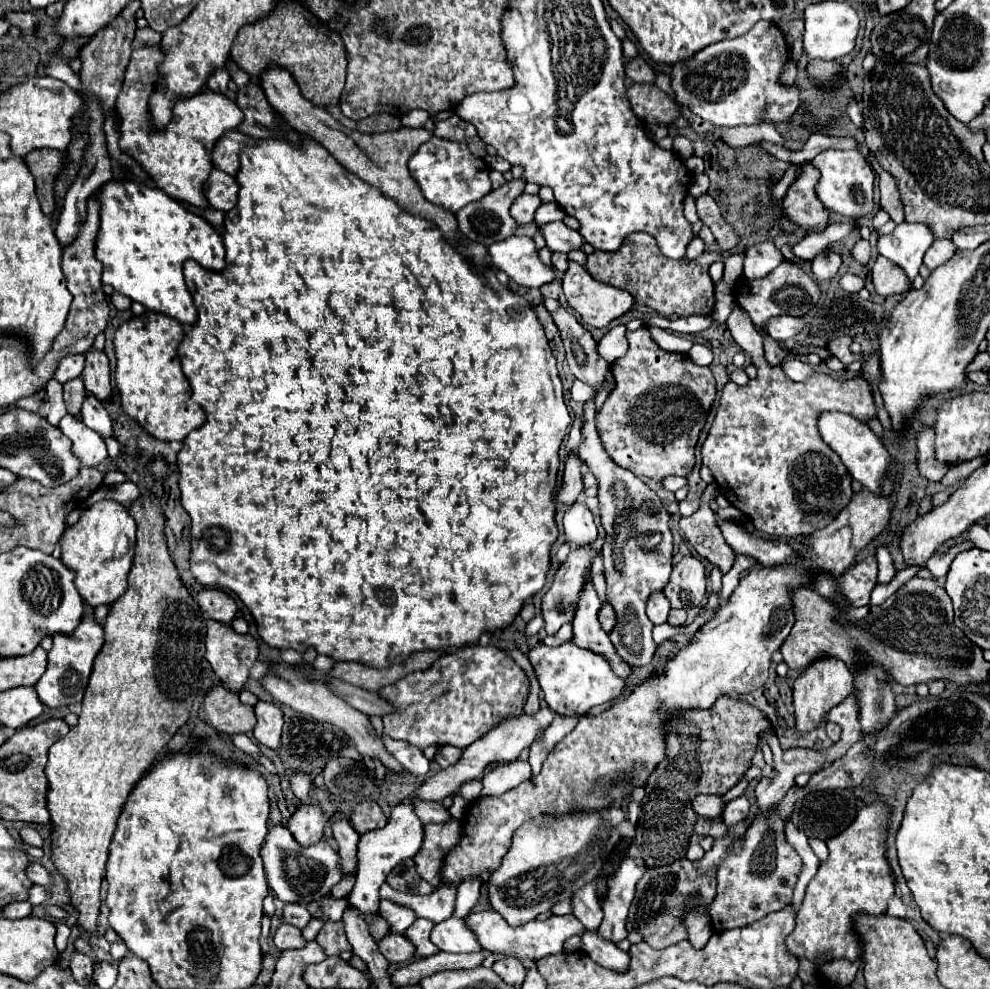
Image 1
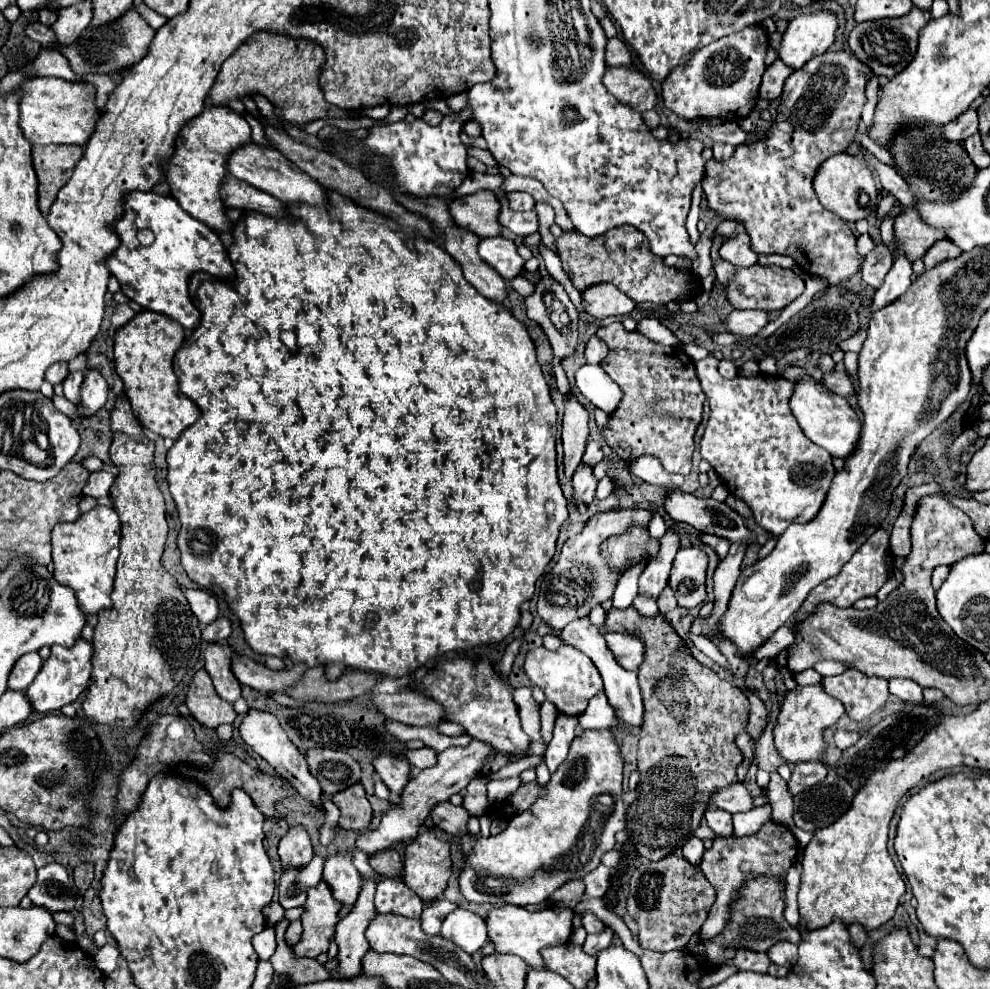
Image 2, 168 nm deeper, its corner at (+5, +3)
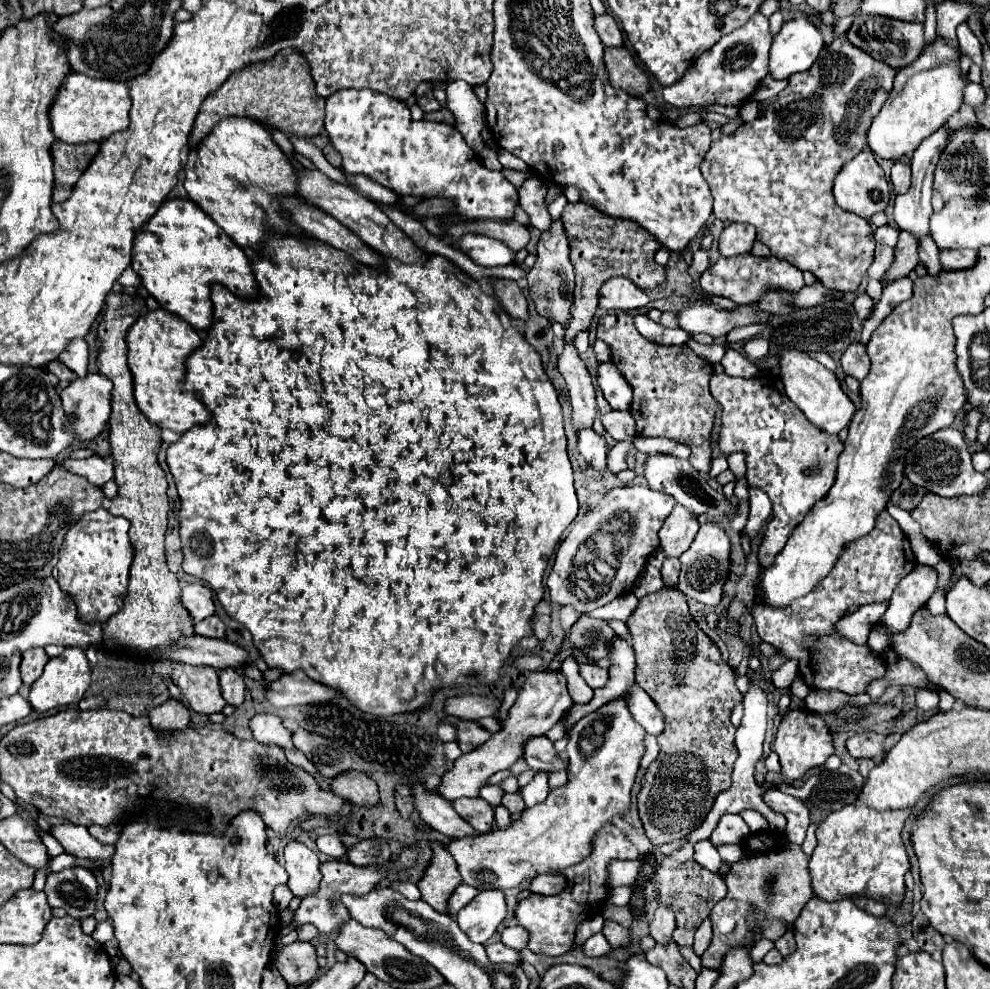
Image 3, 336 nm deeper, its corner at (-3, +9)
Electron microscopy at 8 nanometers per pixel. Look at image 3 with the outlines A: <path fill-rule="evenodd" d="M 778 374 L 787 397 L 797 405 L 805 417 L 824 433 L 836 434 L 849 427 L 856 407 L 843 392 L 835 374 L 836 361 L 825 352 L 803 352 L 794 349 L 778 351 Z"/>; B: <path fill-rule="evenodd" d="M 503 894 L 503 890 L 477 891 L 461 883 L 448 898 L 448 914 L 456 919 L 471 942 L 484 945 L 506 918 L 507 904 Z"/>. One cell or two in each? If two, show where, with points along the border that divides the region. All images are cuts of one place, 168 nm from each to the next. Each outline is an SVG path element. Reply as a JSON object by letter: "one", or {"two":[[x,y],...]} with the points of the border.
{"A":{"two":[[806,353],[820,362],[834,373]]},"B":{"two":[[478,891],[466,904],[455,917]]}}

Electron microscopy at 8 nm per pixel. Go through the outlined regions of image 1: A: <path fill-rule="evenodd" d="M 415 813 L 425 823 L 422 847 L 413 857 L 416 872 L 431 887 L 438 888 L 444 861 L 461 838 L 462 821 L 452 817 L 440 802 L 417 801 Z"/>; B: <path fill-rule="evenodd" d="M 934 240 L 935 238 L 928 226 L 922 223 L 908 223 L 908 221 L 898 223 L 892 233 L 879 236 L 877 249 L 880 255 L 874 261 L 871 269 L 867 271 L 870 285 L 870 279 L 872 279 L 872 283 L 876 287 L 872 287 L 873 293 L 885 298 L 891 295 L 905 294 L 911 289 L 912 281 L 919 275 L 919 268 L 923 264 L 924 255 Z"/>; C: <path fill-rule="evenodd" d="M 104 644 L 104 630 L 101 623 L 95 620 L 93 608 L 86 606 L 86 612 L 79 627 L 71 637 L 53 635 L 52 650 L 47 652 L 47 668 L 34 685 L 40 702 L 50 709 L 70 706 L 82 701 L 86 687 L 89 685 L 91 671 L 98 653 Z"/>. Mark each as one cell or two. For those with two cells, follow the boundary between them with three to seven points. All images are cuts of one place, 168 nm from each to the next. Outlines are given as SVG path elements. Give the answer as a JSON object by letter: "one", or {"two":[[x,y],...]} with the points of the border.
{"A":{"two":[[452,817],[446,822],[425,824]]},"B":{"two":[[880,255],[889,258],[897,265],[910,285]]},"C":"one"}

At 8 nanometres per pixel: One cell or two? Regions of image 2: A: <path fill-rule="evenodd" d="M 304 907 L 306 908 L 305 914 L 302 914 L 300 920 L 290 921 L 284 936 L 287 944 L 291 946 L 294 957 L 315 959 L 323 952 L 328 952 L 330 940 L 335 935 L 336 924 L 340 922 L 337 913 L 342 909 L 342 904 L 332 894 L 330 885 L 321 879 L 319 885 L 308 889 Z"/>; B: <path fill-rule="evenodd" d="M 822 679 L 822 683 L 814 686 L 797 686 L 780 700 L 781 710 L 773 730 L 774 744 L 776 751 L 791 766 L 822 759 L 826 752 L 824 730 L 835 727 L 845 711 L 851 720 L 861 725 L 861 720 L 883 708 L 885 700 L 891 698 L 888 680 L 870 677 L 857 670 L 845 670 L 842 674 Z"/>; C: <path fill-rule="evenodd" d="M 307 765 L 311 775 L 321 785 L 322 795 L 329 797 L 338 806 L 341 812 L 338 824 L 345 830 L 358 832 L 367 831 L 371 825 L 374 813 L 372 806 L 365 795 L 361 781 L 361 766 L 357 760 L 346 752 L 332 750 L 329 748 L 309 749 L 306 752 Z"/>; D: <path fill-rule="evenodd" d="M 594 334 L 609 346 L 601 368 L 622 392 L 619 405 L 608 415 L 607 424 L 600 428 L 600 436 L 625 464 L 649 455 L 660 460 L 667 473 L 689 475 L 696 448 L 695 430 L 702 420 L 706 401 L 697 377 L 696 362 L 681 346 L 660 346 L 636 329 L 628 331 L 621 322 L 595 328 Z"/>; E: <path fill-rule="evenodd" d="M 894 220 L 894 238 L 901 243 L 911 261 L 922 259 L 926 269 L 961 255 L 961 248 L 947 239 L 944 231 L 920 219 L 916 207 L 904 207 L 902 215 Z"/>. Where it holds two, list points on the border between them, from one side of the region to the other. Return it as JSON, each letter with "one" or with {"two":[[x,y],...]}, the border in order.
{"A":{"two":[[300,920],[300,937],[291,946]]},"B":{"two":[[822,682],[822,687],[829,694],[836,697],[846,710]]},"C":{"two":[[359,783],[354,783],[329,797]]},"D":"one","E":{"two":[[946,237],[935,241],[926,250],[922,258]]}}

